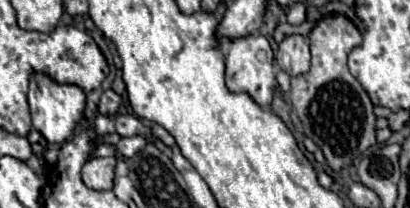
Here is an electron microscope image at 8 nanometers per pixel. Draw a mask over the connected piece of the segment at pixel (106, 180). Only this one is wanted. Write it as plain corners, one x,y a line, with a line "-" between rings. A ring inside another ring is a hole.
94,157
94,159
90,159
82,169
84,185
94,189
94,191
112,189
114,167
116,167
114,157

